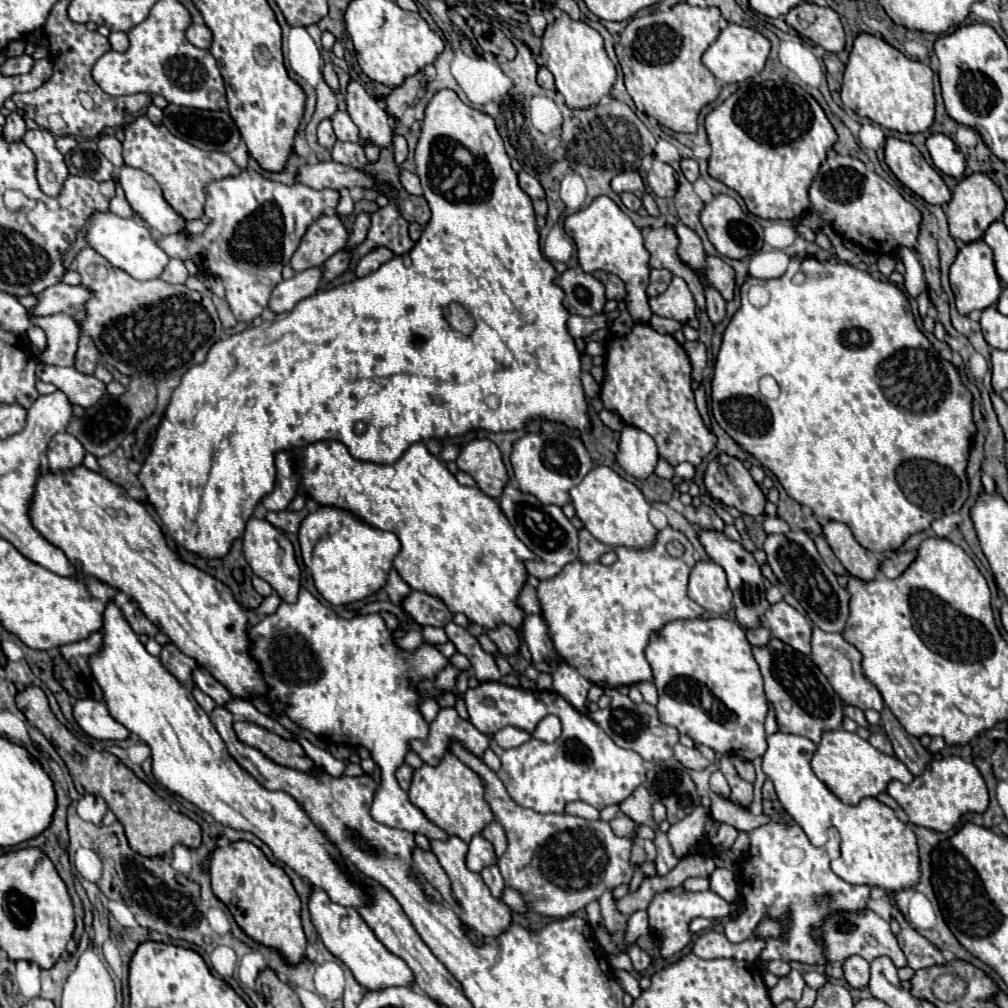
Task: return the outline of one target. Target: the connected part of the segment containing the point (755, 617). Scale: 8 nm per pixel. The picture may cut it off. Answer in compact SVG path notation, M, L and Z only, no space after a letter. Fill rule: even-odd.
M700 530L700 540L708 552L708 556L724 566L724 572L728 576L728 584L730 584L730 590L734 594L734 608L736 608L736 618L742 626L750 628L750 626L756 626L762 618L764 618L764 612L768 610L768 602L766 602L766 590L764 590L764 578L762 578L762 572L754 560L754 556L750 552L746 552L742 548L740 542L734 542L730 540L726 534L722 532L714 532L714 530Z

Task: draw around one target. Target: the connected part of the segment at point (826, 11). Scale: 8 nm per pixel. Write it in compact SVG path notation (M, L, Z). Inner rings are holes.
M802 2L784 16L800 36L806 36L826 52L840 52L844 48L844 28L840 16L832 8L820 8L816 4Z

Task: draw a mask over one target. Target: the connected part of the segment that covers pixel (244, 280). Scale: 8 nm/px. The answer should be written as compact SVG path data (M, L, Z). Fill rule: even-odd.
M242 168L236 176L206 184L204 214L208 224L202 234L178 232L160 236L152 232L152 238L170 258L180 258L184 262L192 260L206 274L220 278L232 314L238 322L248 324L262 314L268 306L270 292L282 280L284 254L294 254L306 226L322 214L336 210L338 200L340 194L336 190L314 190L304 184L286 186L264 178L260 172ZM240 202L250 202L250 208Z

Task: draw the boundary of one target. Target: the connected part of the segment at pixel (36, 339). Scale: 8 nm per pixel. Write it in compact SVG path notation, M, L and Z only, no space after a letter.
M28 330L28 332L26 332L26 338L28 338L40 352L46 350L46 334L44 334L42 330Z

